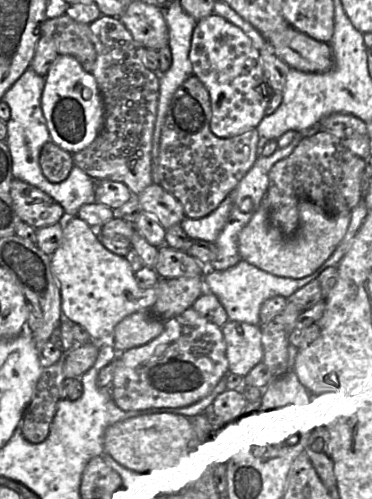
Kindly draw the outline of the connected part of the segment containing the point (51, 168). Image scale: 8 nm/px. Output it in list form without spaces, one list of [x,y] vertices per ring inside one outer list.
[[[52,141],[47,142],[42,147],[39,157],[43,175],[52,183],[64,181],[75,165],[72,155]]]

